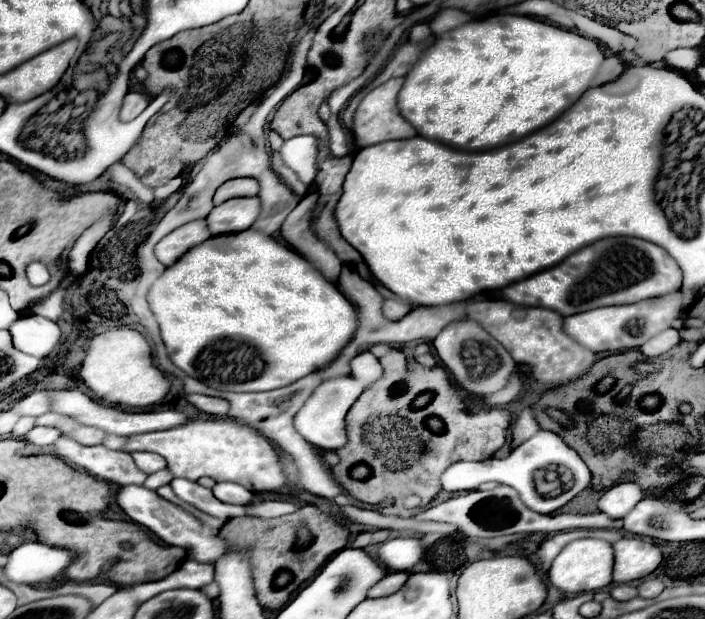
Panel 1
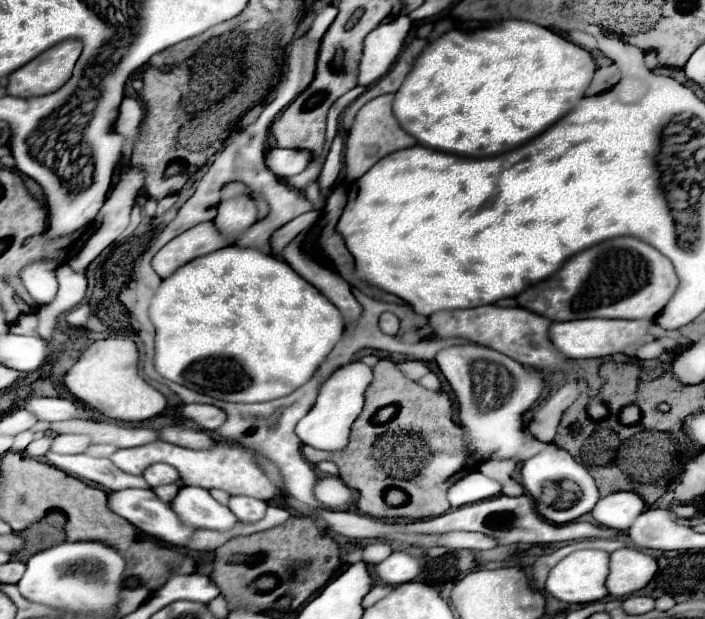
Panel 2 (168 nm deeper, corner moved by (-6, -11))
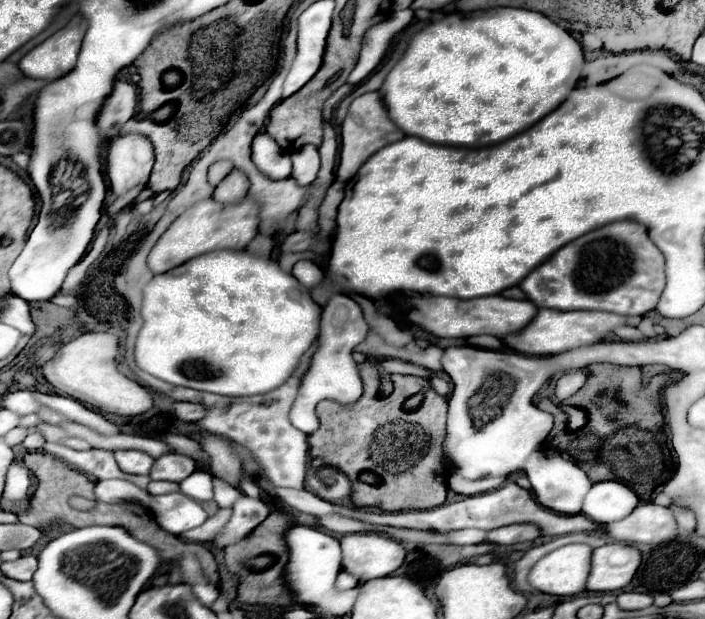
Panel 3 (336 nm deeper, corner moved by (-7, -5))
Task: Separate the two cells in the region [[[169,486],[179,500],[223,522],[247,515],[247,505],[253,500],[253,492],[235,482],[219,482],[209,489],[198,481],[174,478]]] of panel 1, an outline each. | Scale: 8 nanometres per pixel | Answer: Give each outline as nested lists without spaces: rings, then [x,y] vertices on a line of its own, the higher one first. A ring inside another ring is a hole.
[[[174,478],[169,486],[179,500],[223,522],[247,515],[247,507],[220,502],[212,489],[201,486],[198,481]]]
[[[219,482],[211,489],[220,502],[247,507],[253,500],[253,492],[235,482]]]

